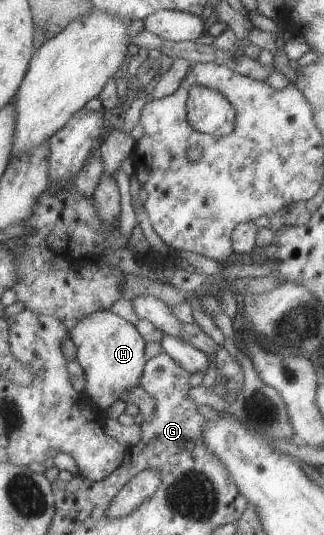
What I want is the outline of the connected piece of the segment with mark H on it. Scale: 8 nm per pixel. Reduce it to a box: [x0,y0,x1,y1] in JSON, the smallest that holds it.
[71,310,148,414]

